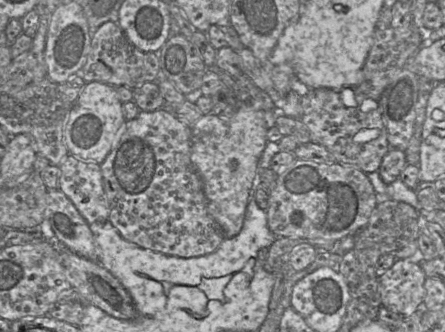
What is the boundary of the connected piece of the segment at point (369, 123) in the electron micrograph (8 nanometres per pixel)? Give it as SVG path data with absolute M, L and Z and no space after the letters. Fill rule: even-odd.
M355 86L355 87L344 87L344 88L351 88L352 89L352 91L354 93L354 98L356 101L355 107L348 107L348 106L343 104L343 102L341 101L341 98L340 98L341 90L333 90L333 89L328 89L328 88L317 88L317 89L303 88L304 89L303 94L300 97L301 106L302 106L302 115L300 117L300 120L308 128L311 141L323 145L326 149L328 149L335 156L336 160L339 163L357 167L358 169L362 170L364 173L370 173L370 172L378 171L383 157L391 148L388 144L387 131L386 131L386 127L385 127L385 124L383 121L381 108L378 104L378 101L373 100L370 97L368 97L366 94L364 94L360 90L359 87Z

